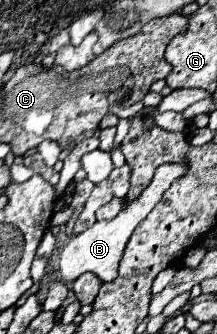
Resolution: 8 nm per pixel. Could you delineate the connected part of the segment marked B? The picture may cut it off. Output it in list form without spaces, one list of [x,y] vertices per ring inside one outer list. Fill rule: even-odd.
[[[163,164],[155,170],[155,176],[151,180],[151,184],[141,192],[141,196],[137,200],[133,200],[127,208],[123,208],[113,220],[105,220],[105,222],[95,222],[93,228],[81,232],[79,236],[73,236],[61,256],[59,256],[59,268],[57,268],[57,278],[65,284],[75,282],[81,274],[85,272],[93,272],[101,282],[111,282],[117,278],[117,268],[119,268],[119,260],[123,256],[123,250],[135,230],[135,226],[147,218],[147,214],[155,208],[155,204],[161,200],[163,192],[171,186],[173,180],[177,180],[179,176],[185,174],[185,164]]]

